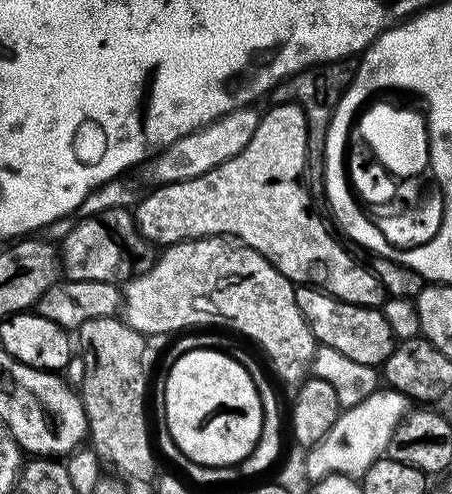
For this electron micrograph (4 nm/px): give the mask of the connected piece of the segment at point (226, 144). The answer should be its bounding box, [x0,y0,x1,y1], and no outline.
[151,106,261,185]

